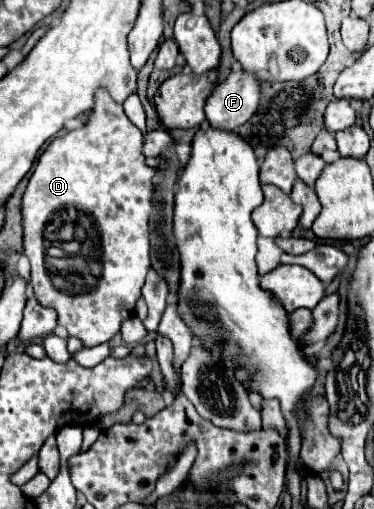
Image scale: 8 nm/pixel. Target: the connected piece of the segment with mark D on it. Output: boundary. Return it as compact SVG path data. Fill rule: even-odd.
M100 88L100 92L96 92L96 104L92 108L92 114L88 118L88 122L78 128L78 130L72 130L72 132L66 132L64 136L60 138L54 138L46 152L40 154L38 162L36 162L36 168L34 168L34 174L28 182L28 188L26 188L26 194L24 194L24 200L22 200L22 228L24 228L24 254L28 256L30 264L32 264L32 276L30 276L30 282L32 282L32 288L34 288L34 296L36 300L46 306L46 308L54 308L58 312L58 326L66 328L70 336L76 336L82 340L82 346L84 348L92 348L92 346L98 346L98 344L104 344L104 342L110 342L112 336L116 336L120 332L120 324L134 314L134 304L136 300L140 298L140 290L144 286L144 280L146 280L146 274L148 274L148 268L150 268L150 244L148 244L148 216L150 216L150 210L152 210L152 204L150 204L150 196L154 192L154 186L152 186L152 178L156 174L154 168L148 168L144 164L144 154L140 152L142 148L142 132L130 122L130 118L126 116L122 104L114 102L108 92L104 92L104 88ZM64 234L74 234L74 244L72 242L64 242ZM48 250L72 250L68 252L66 256L50 256Z

